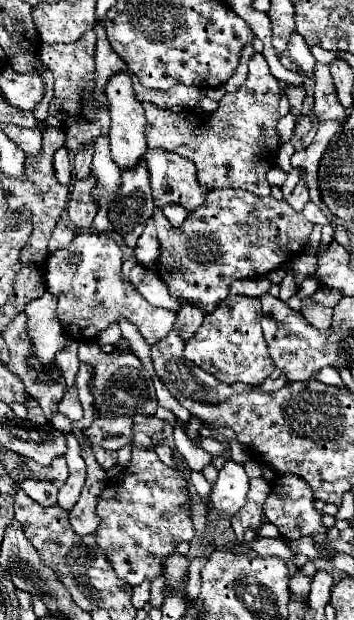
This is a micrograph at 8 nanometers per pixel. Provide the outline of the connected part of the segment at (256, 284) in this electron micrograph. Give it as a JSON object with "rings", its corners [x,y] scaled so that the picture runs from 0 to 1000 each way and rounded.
{"rings":[[[732,448],[732,452],[669,452],[653,461],[653,474],[681,474],[681,477],[709,477],[709,481],[732,481],[737,474],[749,474],[760,468],[766,455]]]}

